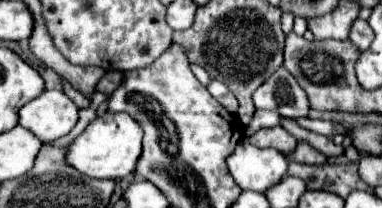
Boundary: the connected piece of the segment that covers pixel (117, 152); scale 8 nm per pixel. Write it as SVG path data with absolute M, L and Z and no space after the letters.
M104 114L94 118L84 132L74 138L66 148L66 162L68 166L76 168L80 174L86 174L90 178L110 178L118 180L130 172L134 172L136 160L142 150L142 130L134 118L128 118L128 114Z

